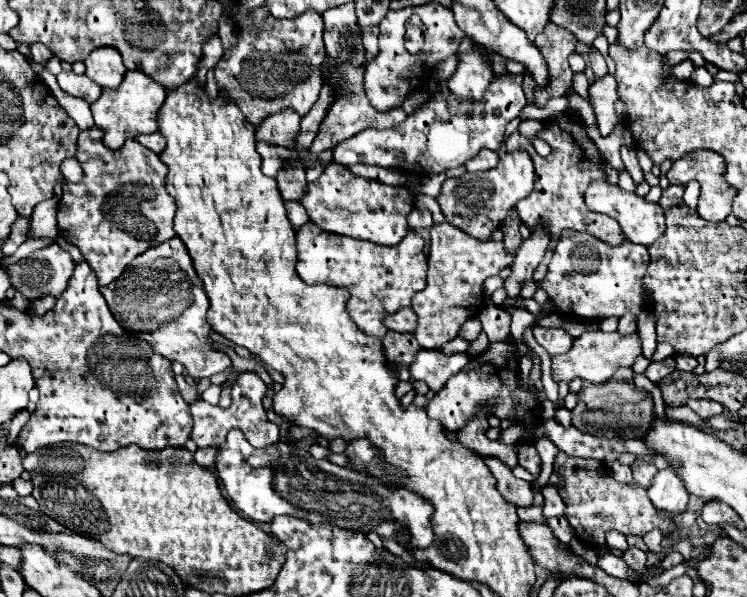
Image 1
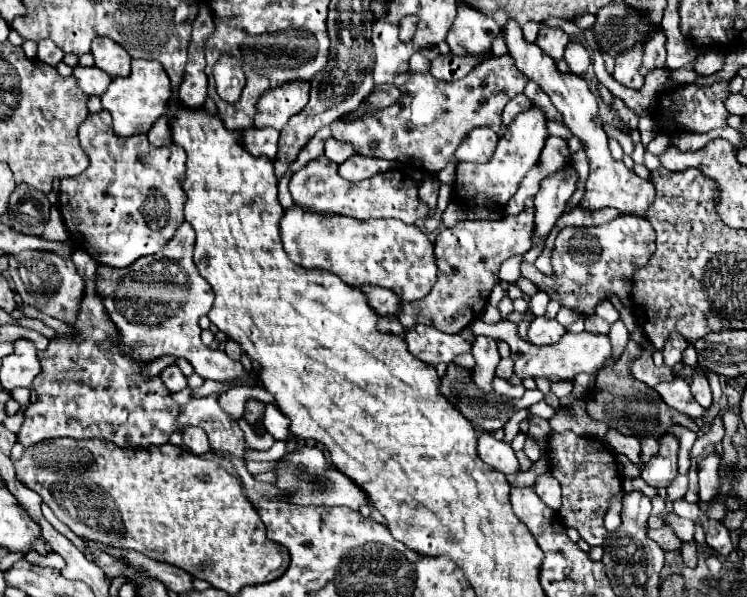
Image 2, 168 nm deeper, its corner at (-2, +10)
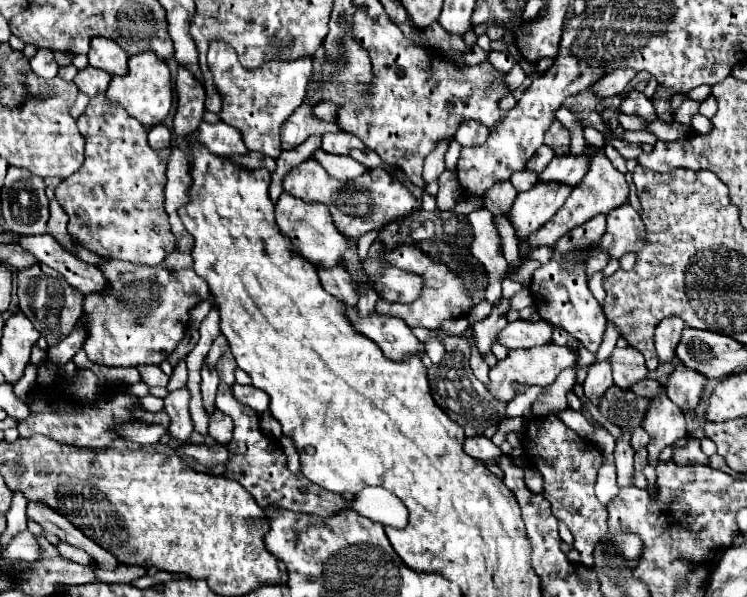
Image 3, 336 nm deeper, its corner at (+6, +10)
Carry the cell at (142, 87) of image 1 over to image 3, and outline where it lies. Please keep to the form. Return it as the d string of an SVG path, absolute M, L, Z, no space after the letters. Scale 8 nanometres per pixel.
M153 52L135 54L129 58L129 72L125 76L113 76L105 92L111 104L123 106L129 116L137 118L143 126L155 126L165 120L173 102L171 74L165 62L161 62Z

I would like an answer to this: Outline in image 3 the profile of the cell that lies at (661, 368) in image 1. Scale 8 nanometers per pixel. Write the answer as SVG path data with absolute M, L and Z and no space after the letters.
M665 318L657 324L655 348L657 348L657 356L661 364L671 362L675 358L675 348L677 348L677 342L681 340L683 328L685 324L681 322L681 318Z

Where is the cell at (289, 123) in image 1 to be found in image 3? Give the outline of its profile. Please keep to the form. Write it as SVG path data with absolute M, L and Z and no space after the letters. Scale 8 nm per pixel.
M211 42L207 64L213 74L217 92L221 94L223 100L223 108L219 112L221 120L229 126L235 126L243 134L243 142L249 150L277 158L281 154L279 130L283 122L303 104L307 80L311 74L311 58L287 64L269 62L269 66L259 66L257 70L245 70L237 62L237 52L229 44Z

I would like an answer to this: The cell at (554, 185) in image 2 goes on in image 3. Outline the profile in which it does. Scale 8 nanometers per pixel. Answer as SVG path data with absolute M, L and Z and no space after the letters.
M585 154L555 156L553 162L549 162L549 166L539 174L539 182L541 184L559 182L559 184L567 184L573 188L581 182L581 178L585 176L585 170L587 170Z

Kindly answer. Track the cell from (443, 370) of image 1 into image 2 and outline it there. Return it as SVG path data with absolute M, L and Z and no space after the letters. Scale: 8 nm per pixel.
M413 326L405 332L407 350L425 364L437 366L439 362L451 362L455 356L469 352L471 346L459 334L441 334L435 328Z

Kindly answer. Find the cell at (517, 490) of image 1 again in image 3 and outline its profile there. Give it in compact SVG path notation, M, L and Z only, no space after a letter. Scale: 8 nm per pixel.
M473 436L473 438L467 438L465 440L465 452L475 458L475 460L481 460L483 464L491 466L491 464L497 464L499 456L503 454L499 446L495 446L489 438L485 436Z

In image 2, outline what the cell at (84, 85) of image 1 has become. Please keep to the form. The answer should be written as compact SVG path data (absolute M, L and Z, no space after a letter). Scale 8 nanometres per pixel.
M75 66L73 76L77 78L77 84L81 86L81 90L87 96L101 96L105 94L105 90L109 88L109 82L113 80L109 74L105 74L103 70L91 66L91 68L83 68L83 66Z

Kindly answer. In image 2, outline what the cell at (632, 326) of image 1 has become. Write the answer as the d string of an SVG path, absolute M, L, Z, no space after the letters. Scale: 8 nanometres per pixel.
M617 320L617 322L611 326L609 340L613 342L613 350L617 350L617 358L619 358L619 356L623 354L625 346L627 346L627 340L629 340L629 332L627 332L623 320Z

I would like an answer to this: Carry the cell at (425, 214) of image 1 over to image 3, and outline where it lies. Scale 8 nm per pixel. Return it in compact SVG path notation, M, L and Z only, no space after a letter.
M441 142L441 146L437 146L437 150L433 150L429 154L429 158L425 158L425 170L423 170L423 180L425 184L435 182L443 172L445 172L445 162L443 162L443 154L447 150L449 142Z

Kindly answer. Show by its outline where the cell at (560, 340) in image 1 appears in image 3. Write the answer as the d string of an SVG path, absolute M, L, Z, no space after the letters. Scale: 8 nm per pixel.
M517 320L507 324L505 330L501 330L499 342L505 348L533 348L533 346L549 344L551 332L553 332L553 326L545 320L539 320L539 322Z

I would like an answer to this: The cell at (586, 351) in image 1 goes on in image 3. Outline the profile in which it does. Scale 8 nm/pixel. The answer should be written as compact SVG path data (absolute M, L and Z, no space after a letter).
M553 342L545 344L545 346L537 346L537 348L519 348L519 350L509 350L507 358L501 362L501 368L491 368L489 372L489 392L503 400L509 402L515 396L515 390L511 386L511 382L519 382L519 384L539 384L539 386L549 386L555 382L555 378L565 370L571 368L575 362L579 360L579 354L575 348L571 346L557 346Z

